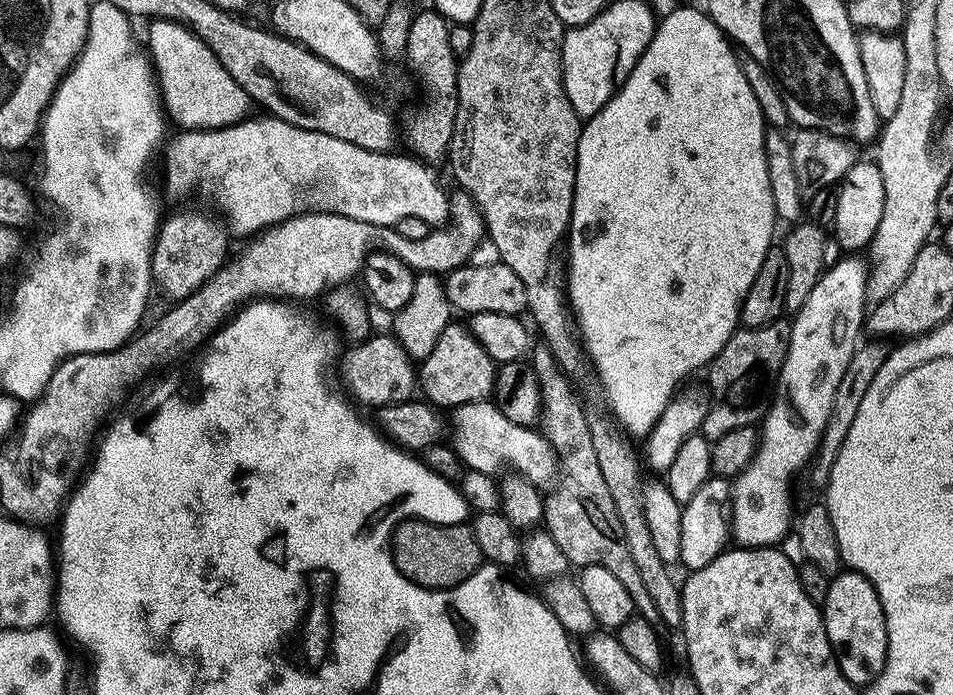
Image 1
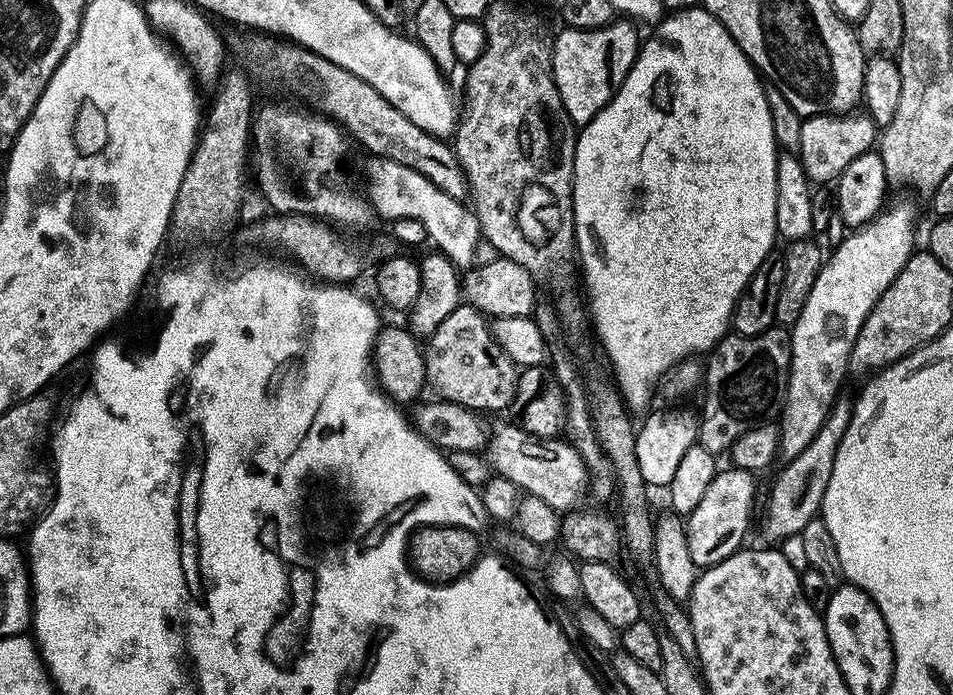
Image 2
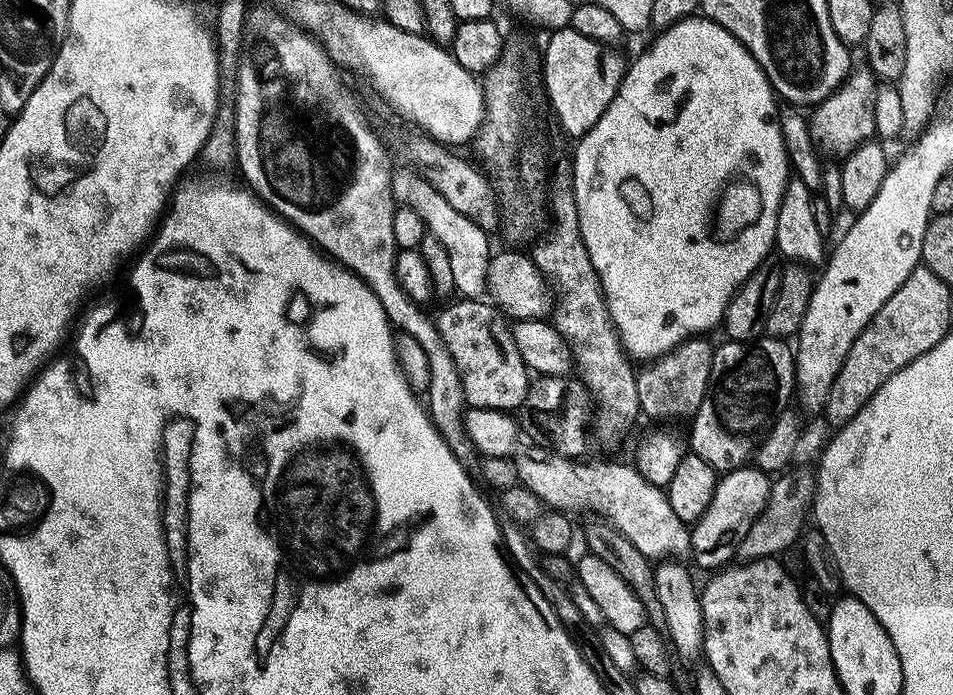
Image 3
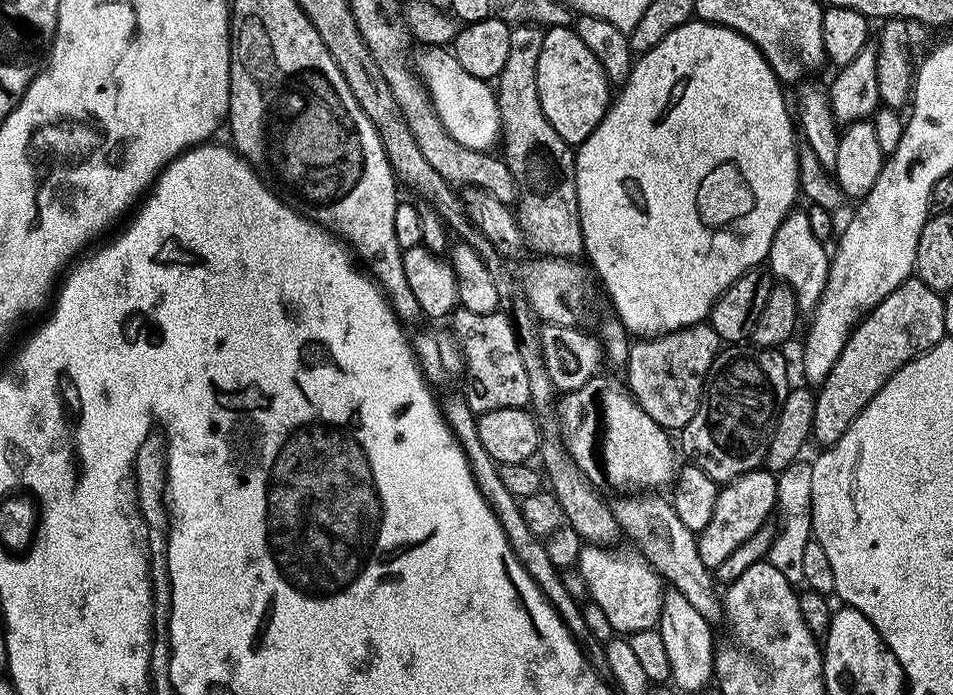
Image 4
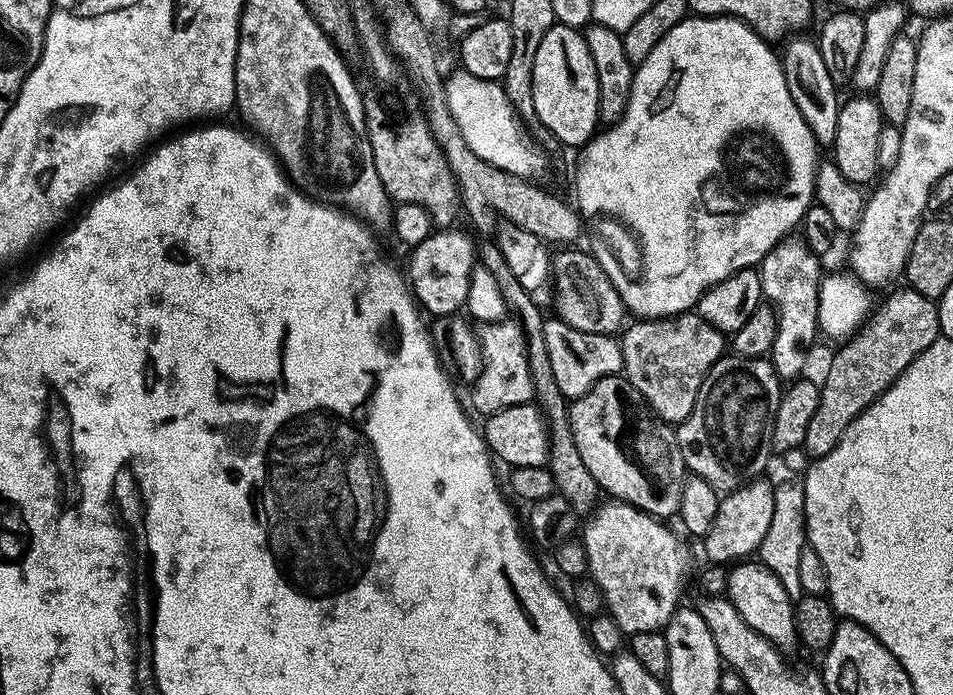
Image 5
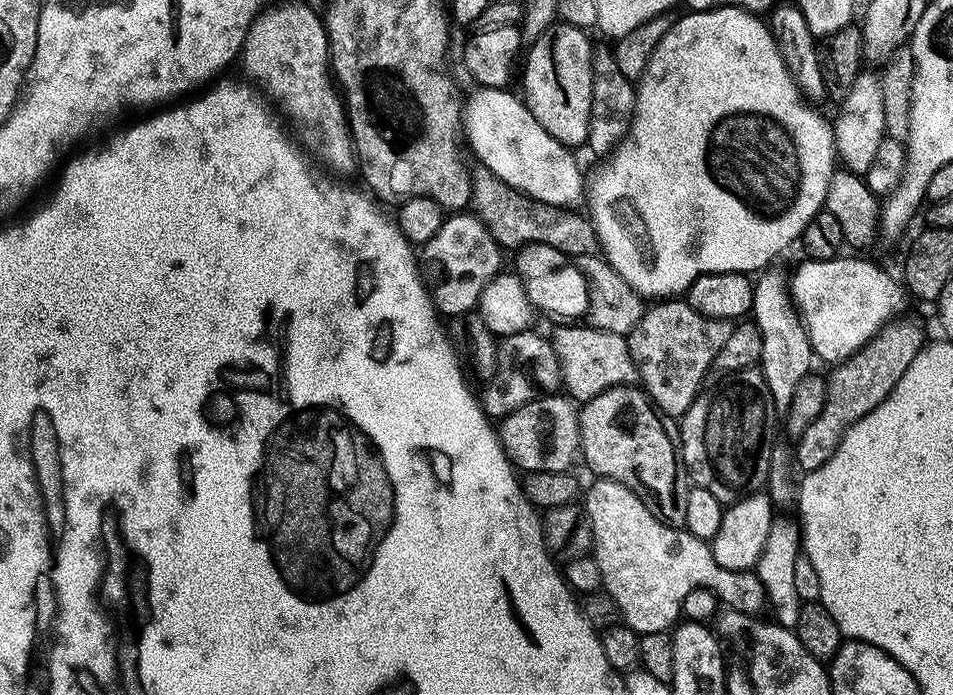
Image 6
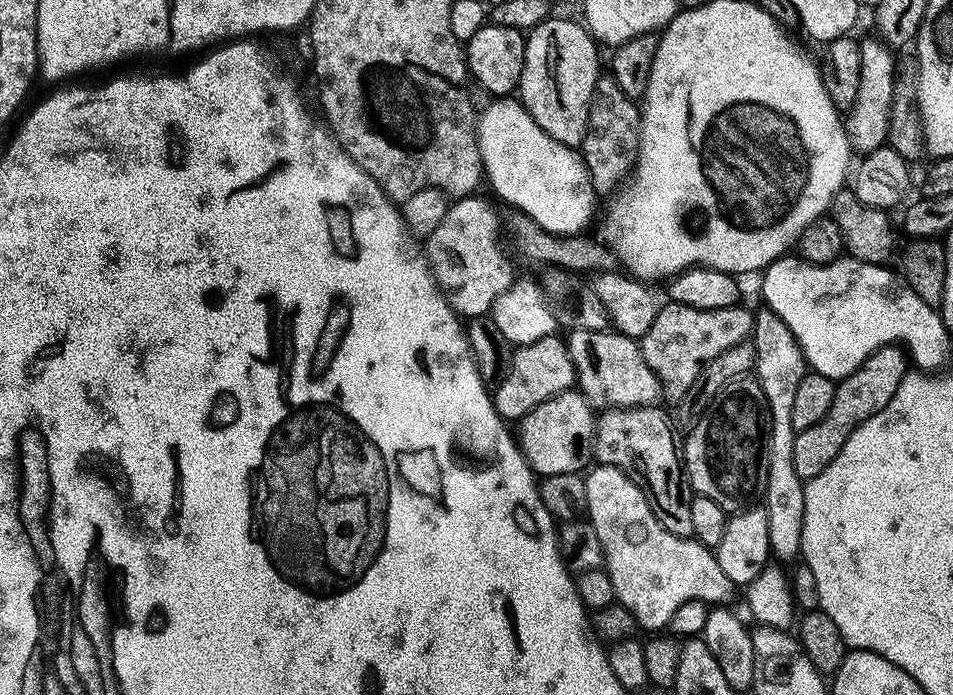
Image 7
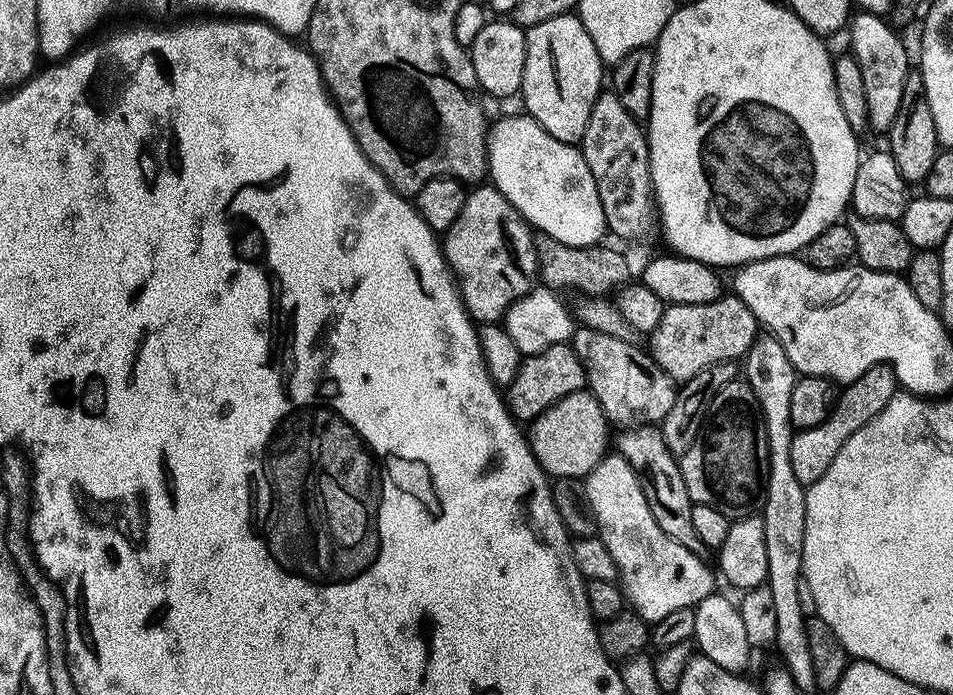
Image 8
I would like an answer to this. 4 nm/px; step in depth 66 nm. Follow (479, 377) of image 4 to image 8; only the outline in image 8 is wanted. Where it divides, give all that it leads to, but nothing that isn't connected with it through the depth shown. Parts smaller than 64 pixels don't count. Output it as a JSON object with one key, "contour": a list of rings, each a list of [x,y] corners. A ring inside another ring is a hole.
{"contour":[[[571,343],[550,346],[536,356],[521,359],[518,374],[506,389],[506,407],[513,420],[531,422],[537,420],[547,408],[554,406],[554,402],[566,398],[566,394],[581,391],[585,384],[584,367]]]}

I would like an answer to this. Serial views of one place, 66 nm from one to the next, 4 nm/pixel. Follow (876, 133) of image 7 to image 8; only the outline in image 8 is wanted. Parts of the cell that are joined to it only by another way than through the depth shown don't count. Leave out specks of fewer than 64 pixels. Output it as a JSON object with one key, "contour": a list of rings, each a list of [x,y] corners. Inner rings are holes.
{"contour":[[[857,11],[851,17],[851,28],[850,54],[858,62],[858,67],[862,70],[862,83],[866,85],[868,126],[873,133],[876,131],[884,134],[892,127],[894,118],[898,118],[898,110],[902,106],[902,86],[906,86],[906,78],[910,71],[908,52],[904,49],[899,34],[895,32],[897,29],[883,15]]]}

